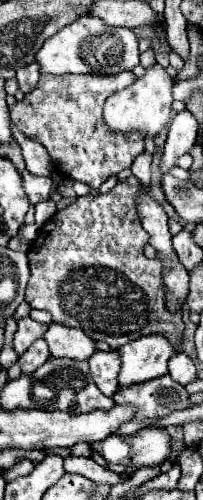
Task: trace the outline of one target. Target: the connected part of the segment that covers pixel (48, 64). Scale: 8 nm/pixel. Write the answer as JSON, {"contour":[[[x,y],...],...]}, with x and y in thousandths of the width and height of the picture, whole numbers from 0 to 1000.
{"contour":[[[394,32],[227,80],[177,108],[177,124],[207,148],[581,148],[680,132],[680,108],[680,80],[650,60],[522,52],[463,32]]]}

